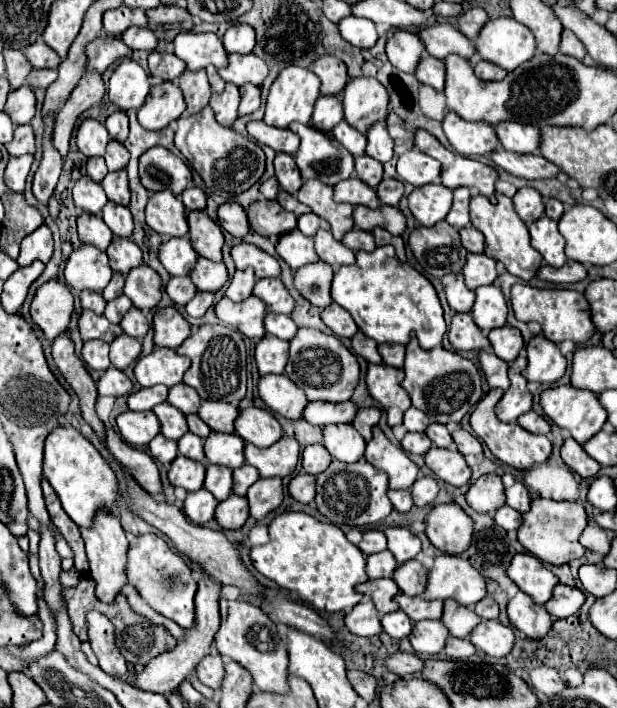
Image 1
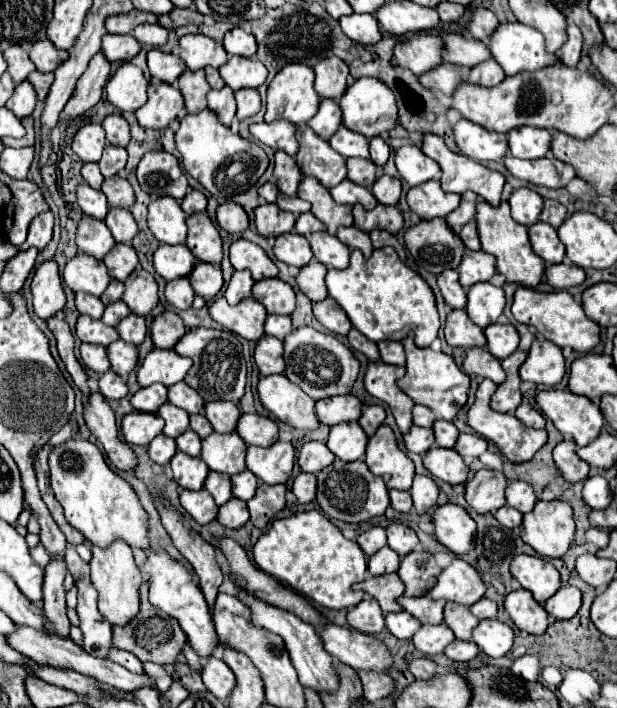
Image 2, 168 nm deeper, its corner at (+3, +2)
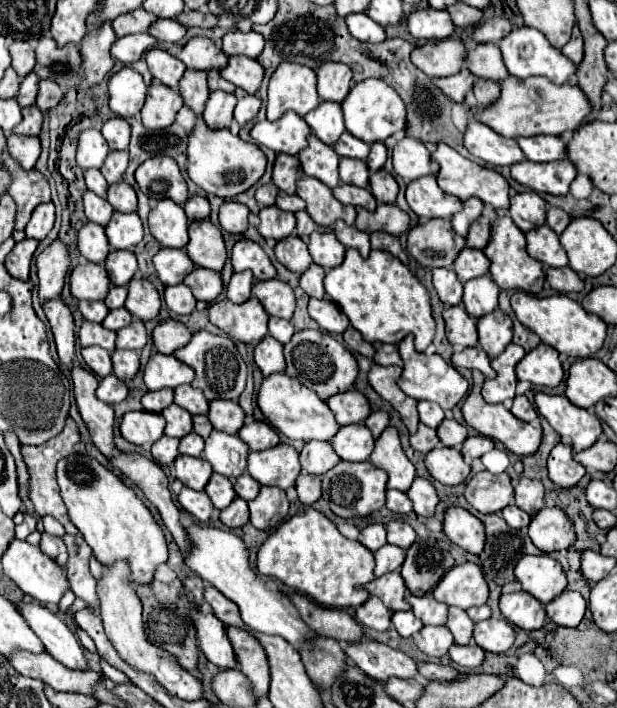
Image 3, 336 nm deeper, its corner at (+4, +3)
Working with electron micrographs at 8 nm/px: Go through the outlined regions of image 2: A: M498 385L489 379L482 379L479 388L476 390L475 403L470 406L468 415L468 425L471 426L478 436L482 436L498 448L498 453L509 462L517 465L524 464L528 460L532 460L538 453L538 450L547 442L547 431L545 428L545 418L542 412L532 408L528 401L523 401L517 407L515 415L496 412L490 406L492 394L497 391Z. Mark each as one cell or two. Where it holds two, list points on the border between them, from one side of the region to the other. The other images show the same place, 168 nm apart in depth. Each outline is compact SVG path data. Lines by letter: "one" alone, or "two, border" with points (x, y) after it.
A: two, border (514, 416), (527, 426), (543, 429)

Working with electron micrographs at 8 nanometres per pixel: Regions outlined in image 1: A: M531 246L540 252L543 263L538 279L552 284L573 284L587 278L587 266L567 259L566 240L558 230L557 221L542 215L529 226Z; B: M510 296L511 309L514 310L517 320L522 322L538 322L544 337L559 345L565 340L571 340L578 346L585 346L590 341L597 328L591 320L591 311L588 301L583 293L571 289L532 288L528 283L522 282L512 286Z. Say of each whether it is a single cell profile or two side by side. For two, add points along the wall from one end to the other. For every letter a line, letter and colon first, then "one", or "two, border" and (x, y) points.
A: two, border (567, 259), (560, 267), (547, 263), (544, 264)
B: one

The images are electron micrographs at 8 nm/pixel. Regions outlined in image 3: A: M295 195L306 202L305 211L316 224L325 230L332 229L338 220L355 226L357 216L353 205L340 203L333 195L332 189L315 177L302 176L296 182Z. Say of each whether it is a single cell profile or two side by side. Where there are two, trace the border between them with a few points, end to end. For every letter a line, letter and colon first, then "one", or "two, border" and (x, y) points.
A: one

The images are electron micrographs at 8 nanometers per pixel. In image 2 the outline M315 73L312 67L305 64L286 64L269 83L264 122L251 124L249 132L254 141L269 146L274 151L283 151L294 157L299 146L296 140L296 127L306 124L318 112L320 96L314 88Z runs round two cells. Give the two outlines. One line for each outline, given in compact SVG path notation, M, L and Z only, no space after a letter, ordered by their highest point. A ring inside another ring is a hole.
M292 63L281 68L267 88L265 122L287 120L296 127L306 124L318 112L320 104L320 96L314 88L315 78L312 67L305 66L305 64Z
M287 120L251 124L249 132L254 141L269 146L274 151L283 151L294 157L299 146L296 140L296 126Z

